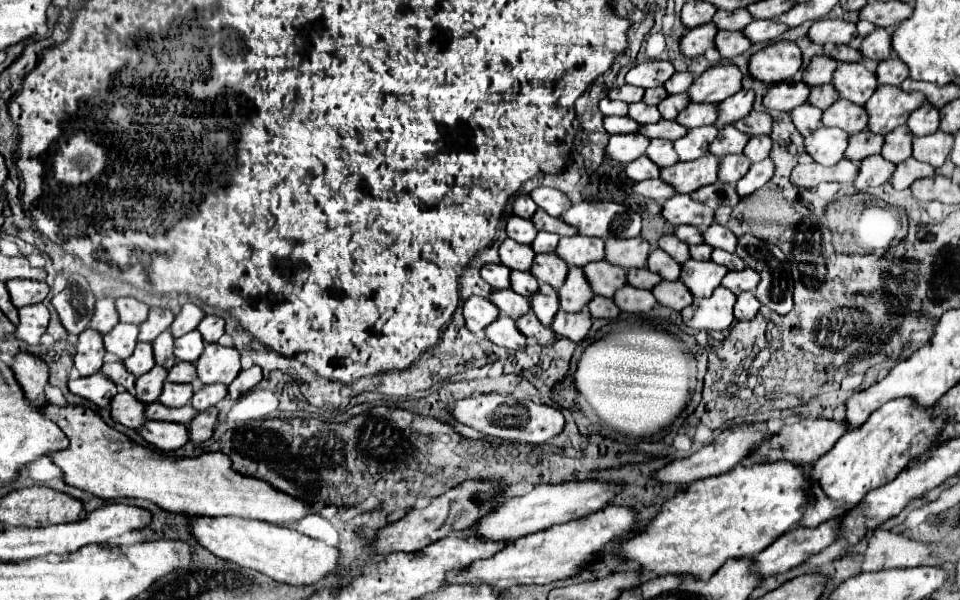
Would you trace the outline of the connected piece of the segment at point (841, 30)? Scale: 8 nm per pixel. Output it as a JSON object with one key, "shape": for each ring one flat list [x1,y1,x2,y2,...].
{"shape":[[839,18,817,20,809,30,809,38,815,44,849,44,855,36,857,36,855,24]]}

